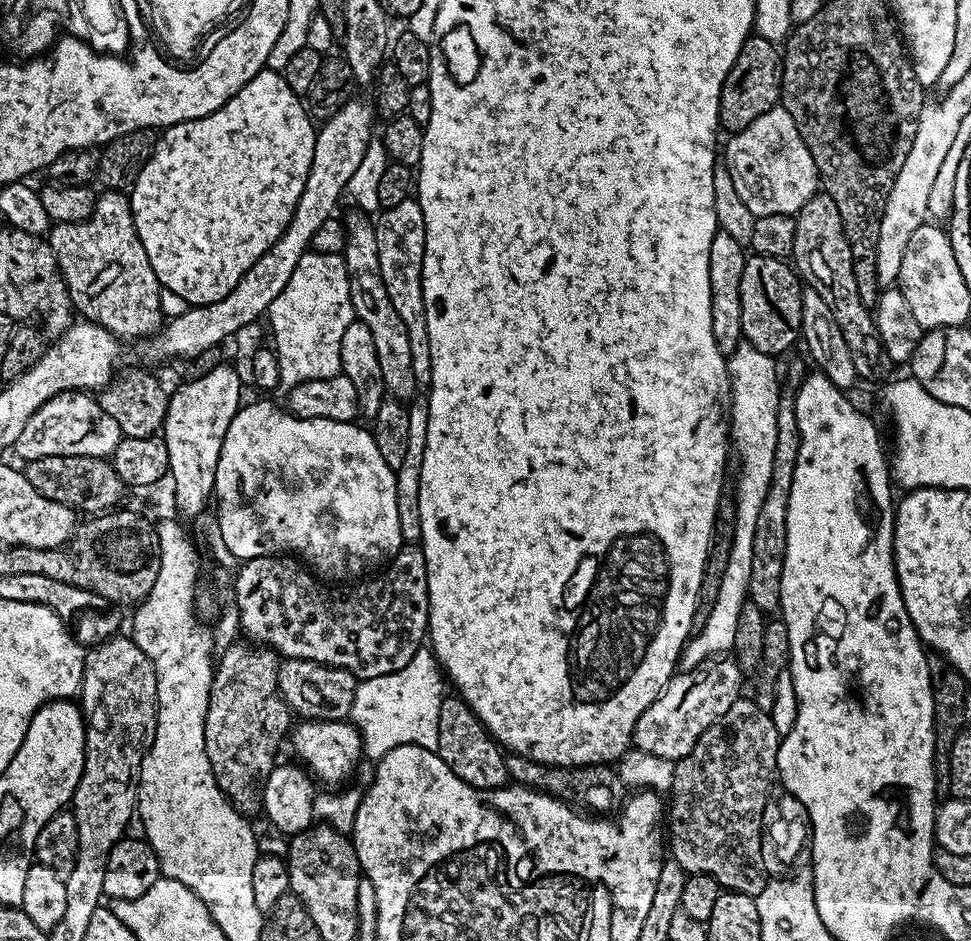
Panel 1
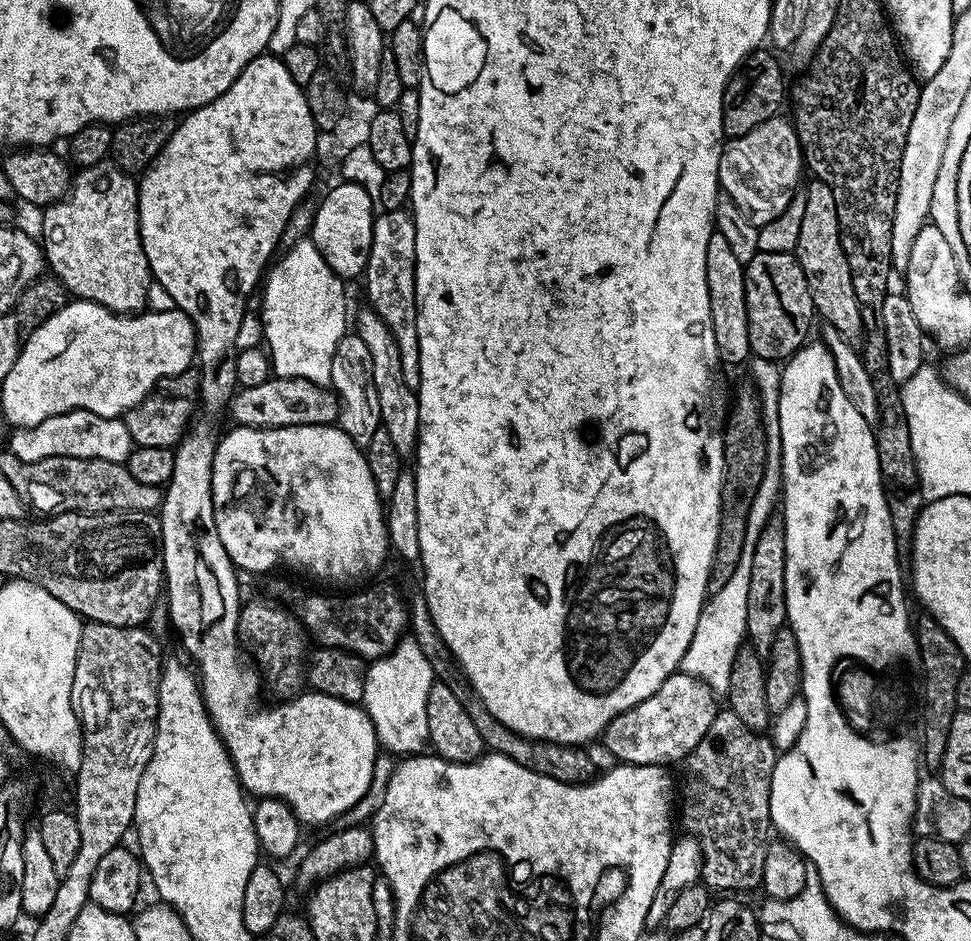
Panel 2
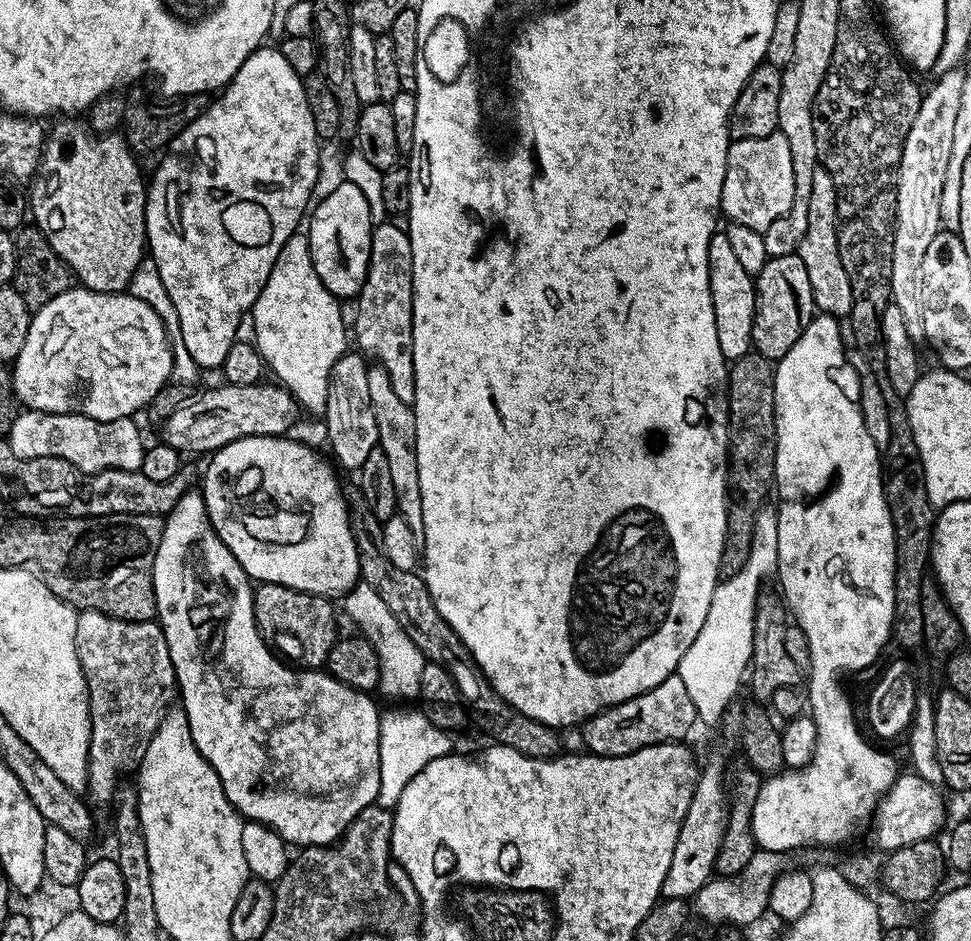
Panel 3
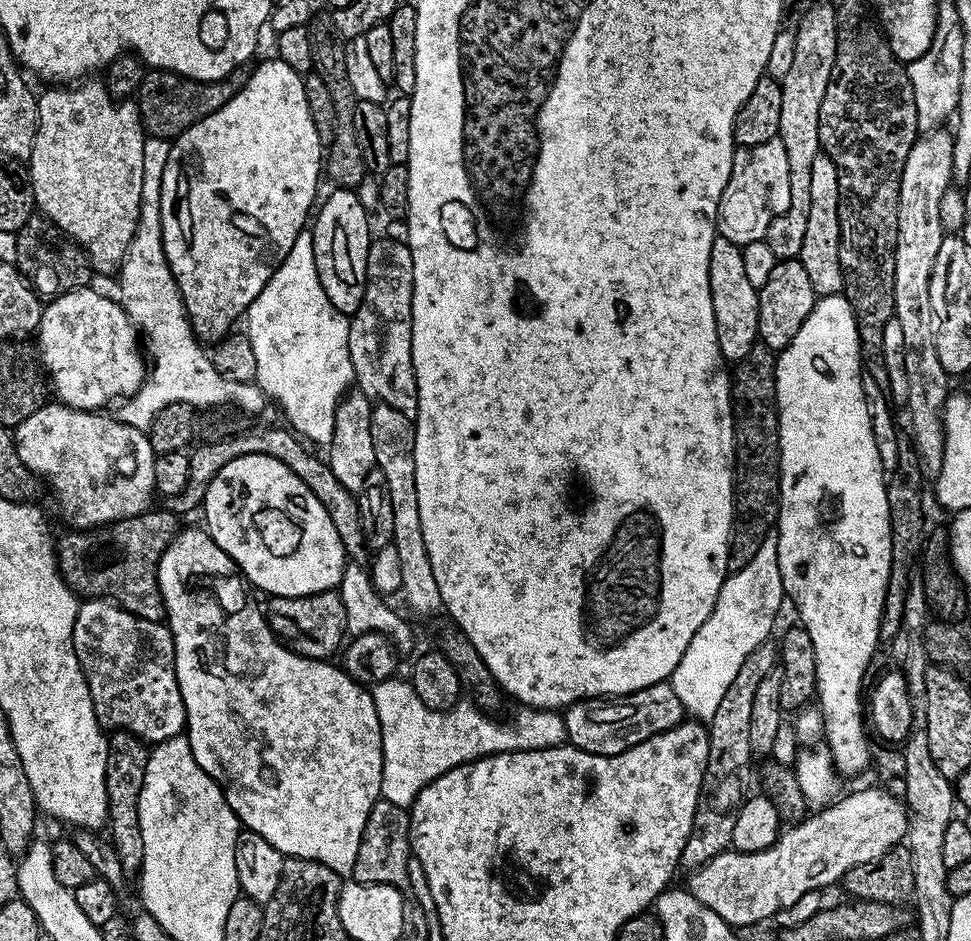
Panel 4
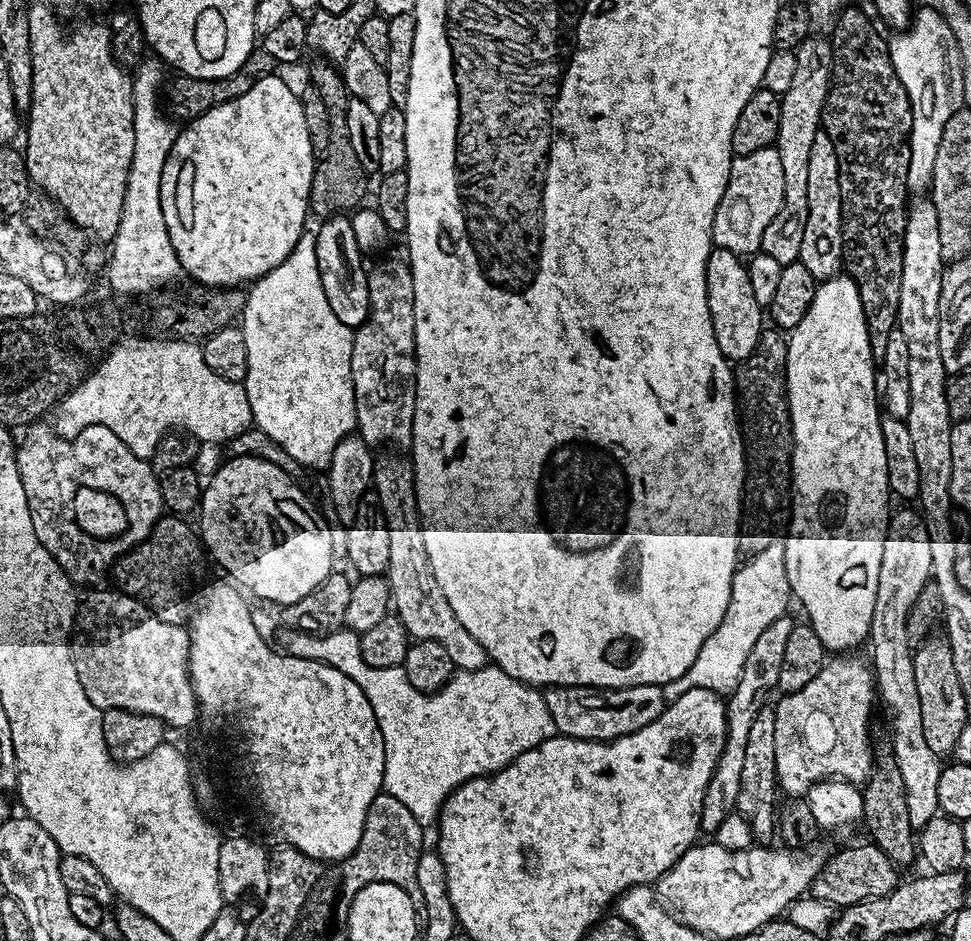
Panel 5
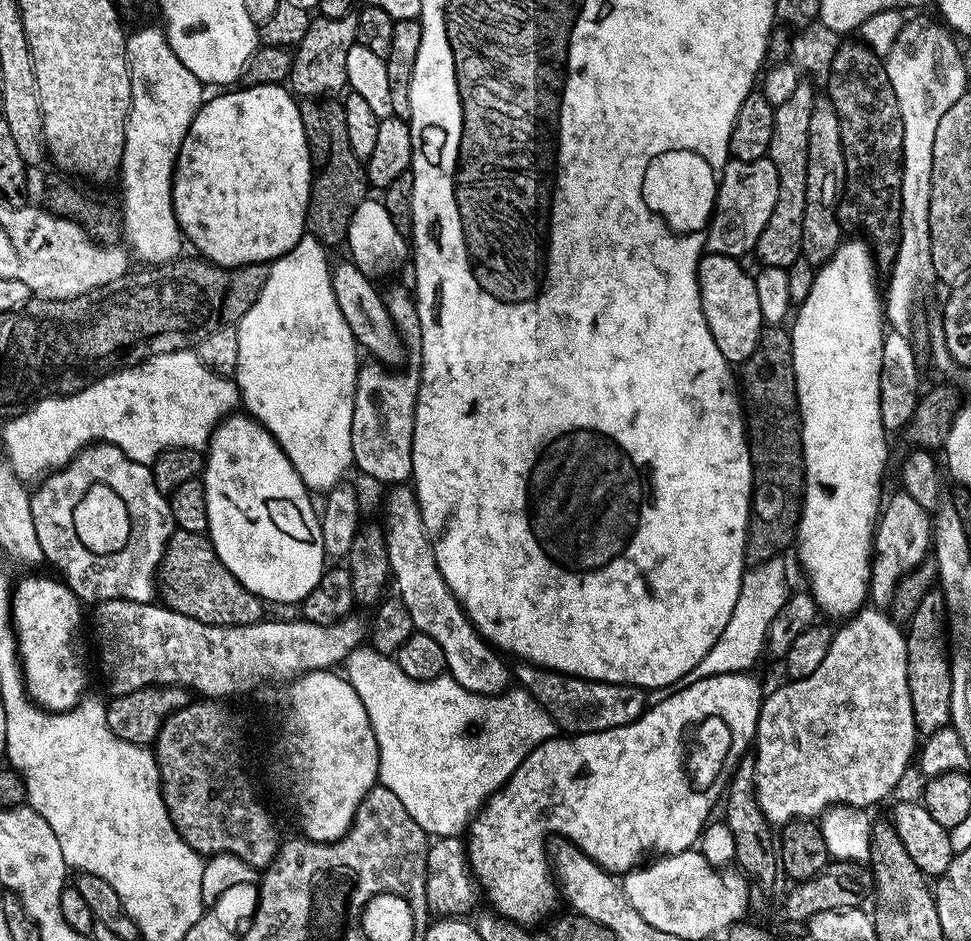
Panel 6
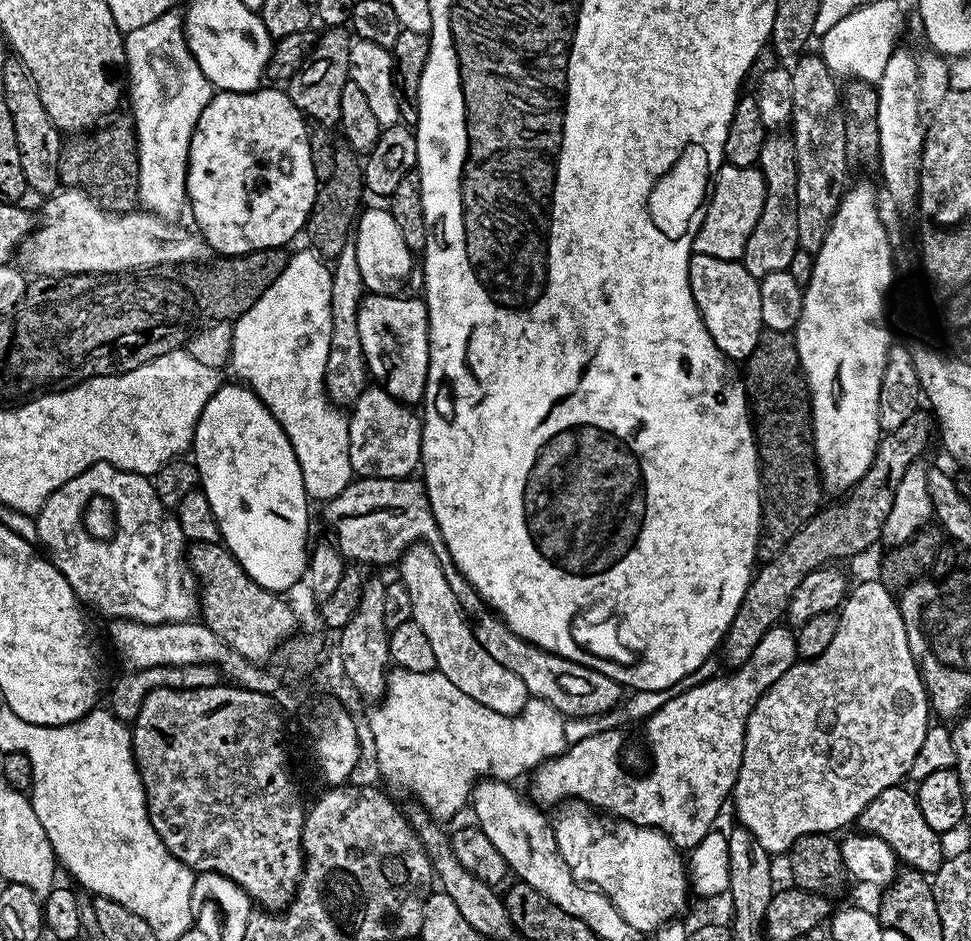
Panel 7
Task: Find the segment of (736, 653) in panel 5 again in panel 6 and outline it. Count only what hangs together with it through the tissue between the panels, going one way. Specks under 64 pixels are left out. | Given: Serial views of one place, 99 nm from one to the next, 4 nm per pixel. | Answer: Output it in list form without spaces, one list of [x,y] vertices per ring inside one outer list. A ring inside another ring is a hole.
[[[767,568],[749,569],[740,584],[738,600],[735,602],[734,612],[726,624],[726,630],[719,635],[718,641],[707,652],[706,657],[684,675],[678,682],[670,686],[649,689],[645,695],[645,705],[652,707],[666,702],[679,691],[694,686],[704,678],[714,677],[718,674],[749,671],[751,665],[757,660],[760,652],[765,649],[769,624],[774,615],[778,614],[790,595],[789,588],[784,586],[784,574],[780,570],[766,570]]]

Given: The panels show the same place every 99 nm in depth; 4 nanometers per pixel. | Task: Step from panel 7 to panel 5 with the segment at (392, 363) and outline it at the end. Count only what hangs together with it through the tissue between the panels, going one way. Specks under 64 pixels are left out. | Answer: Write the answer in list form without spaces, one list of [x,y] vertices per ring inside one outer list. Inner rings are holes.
[[[347,215],[333,216],[325,219],[321,224],[324,225],[316,232],[316,257],[322,286],[326,290],[330,310],[338,314],[338,322],[342,322],[342,326],[355,330],[366,322],[370,310],[365,257],[354,238],[354,226]]]

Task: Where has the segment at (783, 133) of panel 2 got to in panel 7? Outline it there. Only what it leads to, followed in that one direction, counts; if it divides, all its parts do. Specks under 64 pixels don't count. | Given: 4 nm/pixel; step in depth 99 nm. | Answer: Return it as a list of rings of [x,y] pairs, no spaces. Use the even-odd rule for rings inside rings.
[[[725,162],[715,169],[708,198],[708,204],[706,200],[706,207],[702,212],[704,221],[701,222],[697,232],[695,229],[692,236],[693,252],[710,254],[710,258],[740,260],[754,226],[758,226],[758,218],[762,218],[766,202],[764,175],[760,173],[759,167],[743,168]]]

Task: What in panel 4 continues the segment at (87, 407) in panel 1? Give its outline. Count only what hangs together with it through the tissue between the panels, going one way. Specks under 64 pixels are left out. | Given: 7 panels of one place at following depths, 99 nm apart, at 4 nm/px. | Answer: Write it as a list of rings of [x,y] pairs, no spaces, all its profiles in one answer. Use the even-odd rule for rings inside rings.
[[[59,402],[48,403],[41,403],[30,418],[16,425],[14,447],[21,462],[37,477],[45,476],[54,487],[72,491],[68,496],[71,527],[80,530],[113,520],[129,520],[149,511],[156,492],[154,462],[157,455],[152,452],[147,435],[113,415],[80,412]]]

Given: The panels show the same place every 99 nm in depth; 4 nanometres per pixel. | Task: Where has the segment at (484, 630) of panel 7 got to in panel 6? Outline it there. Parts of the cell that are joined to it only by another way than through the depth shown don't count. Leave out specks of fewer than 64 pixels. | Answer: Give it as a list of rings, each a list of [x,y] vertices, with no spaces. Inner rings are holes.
[[[520,662],[517,665],[517,668],[514,668],[515,683],[523,688],[525,692],[529,692],[547,710],[552,721],[556,723],[557,729],[568,734],[601,732],[618,726],[626,726],[637,720],[646,707],[645,689],[636,688],[633,684],[607,684],[601,680],[580,680],[576,676],[551,672],[549,668],[538,668],[535,664],[527,662]]]

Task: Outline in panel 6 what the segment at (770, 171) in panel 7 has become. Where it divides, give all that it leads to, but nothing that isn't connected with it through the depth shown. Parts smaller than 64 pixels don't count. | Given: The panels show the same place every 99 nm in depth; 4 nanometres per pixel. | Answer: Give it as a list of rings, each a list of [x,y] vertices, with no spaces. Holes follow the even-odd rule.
[[[802,82],[794,86],[794,94],[786,102],[775,105],[776,121],[774,138],[770,138],[767,159],[774,162],[778,170],[778,202],[774,202],[774,211],[770,213],[770,222],[766,230],[758,234],[754,256],[765,268],[789,268],[802,256],[802,218],[806,218],[806,162],[810,146],[810,114],[814,110],[818,93]]]

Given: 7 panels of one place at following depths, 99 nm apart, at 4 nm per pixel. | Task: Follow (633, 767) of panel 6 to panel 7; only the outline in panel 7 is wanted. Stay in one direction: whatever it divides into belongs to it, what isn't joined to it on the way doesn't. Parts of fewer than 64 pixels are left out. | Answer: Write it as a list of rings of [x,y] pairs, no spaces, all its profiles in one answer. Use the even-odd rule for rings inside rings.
[[[791,627],[771,628],[754,646],[754,654],[741,668],[729,671],[729,676],[719,675],[706,680],[686,693],[672,698],[646,720],[648,726],[648,752],[652,755],[652,769],[644,777],[631,776],[620,765],[620,747],[624,740],[616,732],[596,732],[593,736],[584,736],[580,741],[569,743],[564,753],[553,760],[545,760],[531,773],[532,796],[537,805],[559,805],[561,802],[583,802],[593,809],[605,808],[608,812],[620,816],[625,821],[645,828],[658,828],[672,843],[681,850],[691,850],[701,842],[706,834],[713,831],[716,819],[720,816],[720,807],[729,803],[732,789],[736,786],[738,770],[742,766],[744,749],[744,724],[748,721],[750,710],[797,663],[796,634]]]

